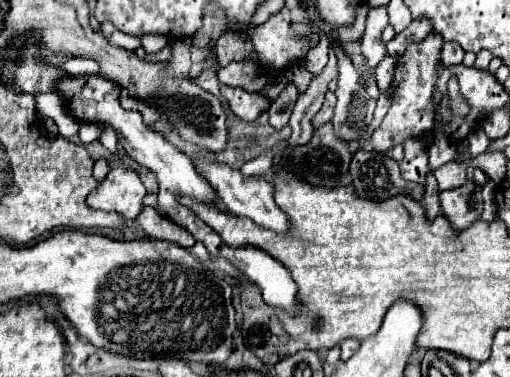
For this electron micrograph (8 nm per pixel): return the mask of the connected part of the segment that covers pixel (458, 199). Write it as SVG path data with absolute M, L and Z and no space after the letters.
M468 181L466 185L440 193L442 215L450 221L452 229L468 229L482 213L482 187Z

